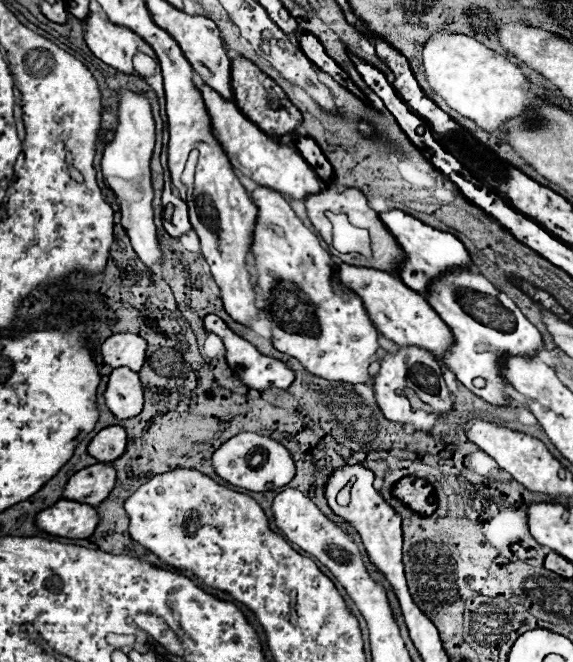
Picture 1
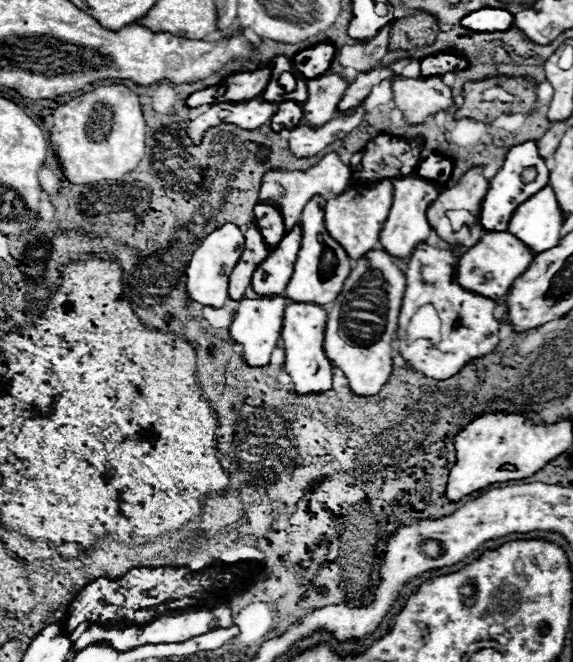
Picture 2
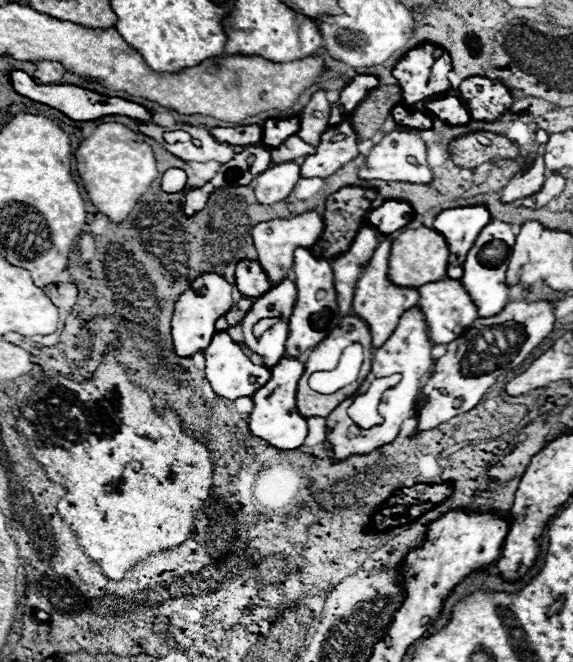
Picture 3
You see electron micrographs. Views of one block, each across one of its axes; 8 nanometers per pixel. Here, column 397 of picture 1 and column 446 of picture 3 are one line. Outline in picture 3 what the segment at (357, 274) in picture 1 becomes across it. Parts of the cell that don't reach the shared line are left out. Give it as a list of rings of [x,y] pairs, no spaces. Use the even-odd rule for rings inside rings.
[[[442,278],[438,282],[428,282],[424,286],[418,288],[420,292],[420,308],[426,316],[428,322],[428,334],[432,344],[450,344],[452,340],[456,340],[460,334],[454,332],[456,324],[460,322],[464,328],[468,328],[476,318],[478,318],[478,308],[474,306],[474,302],[470,300],[466,288],[462,286],[460,280],[452,280],[452,278]]]

